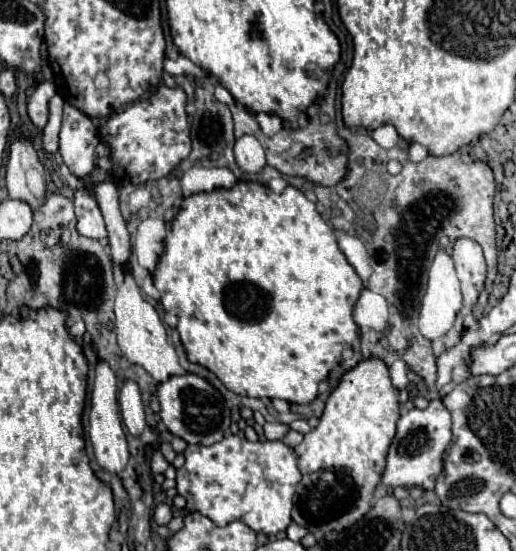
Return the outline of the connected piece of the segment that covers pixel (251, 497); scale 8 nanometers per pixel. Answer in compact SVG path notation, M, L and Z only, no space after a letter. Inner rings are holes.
M227 435L221 443L205 445L189 445L185 449L185 465L177 469L177 491L187 499L189 511L199 511L213 519L219 527L229 521L243 521L257 533L277 535L287 529L291 523L291 507L295 485L301 481L301 471L297 467L297 457L291 447L283 441L257 441L251 443L247 439L239 439L237 435Z

